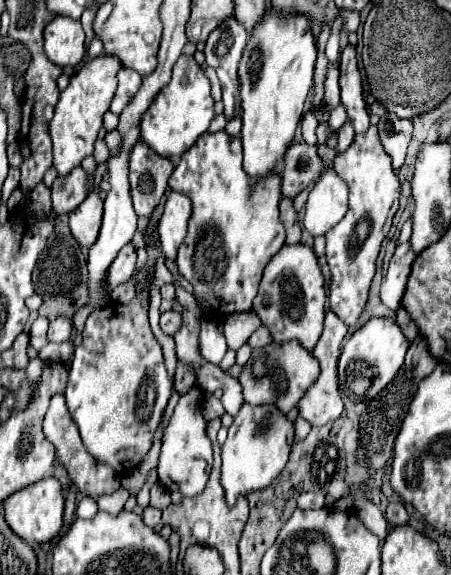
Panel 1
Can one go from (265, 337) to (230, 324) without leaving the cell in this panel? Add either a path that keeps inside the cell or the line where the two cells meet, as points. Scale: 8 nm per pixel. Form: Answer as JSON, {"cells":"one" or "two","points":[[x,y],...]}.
{"cells":"two","points":[[246,344],[248,337],[263,324]]}

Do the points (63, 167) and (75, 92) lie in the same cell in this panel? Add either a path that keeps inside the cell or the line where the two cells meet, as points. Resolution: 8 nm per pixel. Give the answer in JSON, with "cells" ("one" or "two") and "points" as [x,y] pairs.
{"cells":"one","points":[[64,166],[67,98]]}

